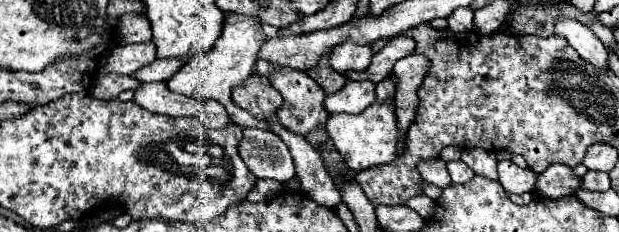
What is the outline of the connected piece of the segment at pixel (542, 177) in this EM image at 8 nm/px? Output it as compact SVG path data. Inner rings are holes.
M550 165L544 173L538 175L534 191L550 199L560 199L564 195L572 195L578 189L580 189L580 177L576 177L570 167Z

